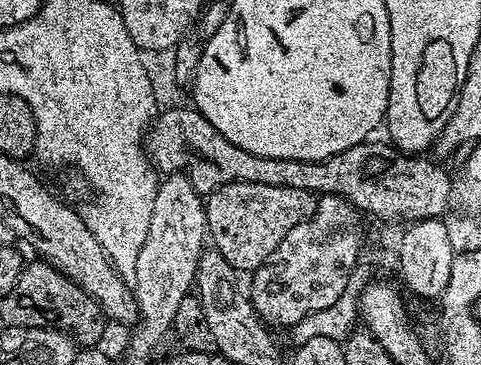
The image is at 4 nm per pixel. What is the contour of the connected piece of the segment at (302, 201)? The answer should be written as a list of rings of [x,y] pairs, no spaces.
[[[227,183],[214,193],[208,194],[205,201],[205,224],[212,248],[222,253],[224,259],[238,271],[252,271],[261,264],[283,243],[291,227],[308,220],[316,211],[318,198],[307,191],[295,187],[267,187],[263,183]]]

